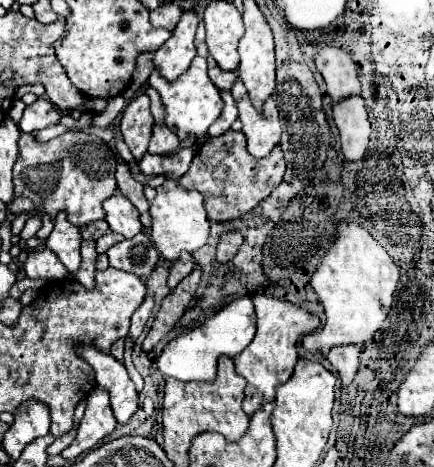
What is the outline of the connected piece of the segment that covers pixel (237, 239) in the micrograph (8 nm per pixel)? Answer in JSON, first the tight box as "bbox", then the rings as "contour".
{"bbox":[216,231,242,263],"contour":[[[238,231],[222,233],[220,241],[218,241],[218,249],[216,249],[216,259],[222,261],[222,263],[230,261],[236,255],[240,245],[242,245],[242,235]]]}

